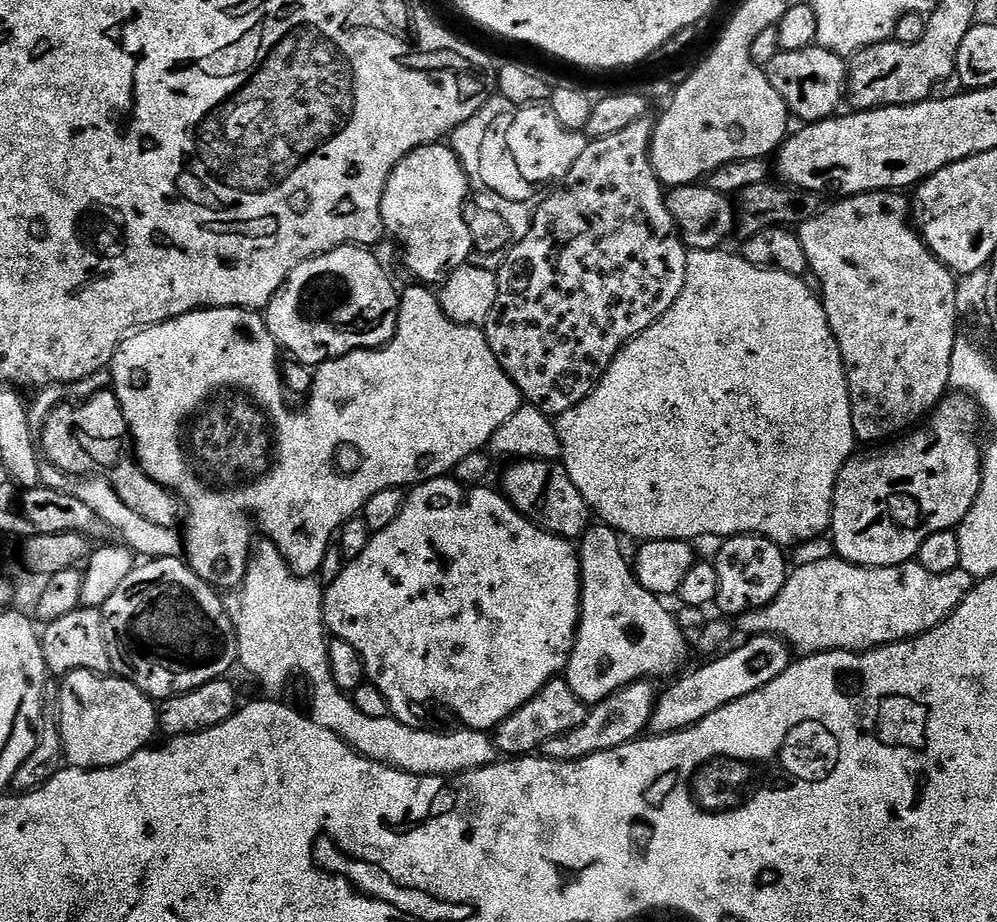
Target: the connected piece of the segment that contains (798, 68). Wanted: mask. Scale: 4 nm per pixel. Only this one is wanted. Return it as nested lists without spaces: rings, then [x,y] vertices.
[[[813,46],[806,50],[790,50],[789,52],[779,52],[766,65],[768,81],[774,90],[786,102],[789,113],[796,116],[800,122],[815,122],[826,120],[837,115],[836,108],[846,96],[848,86],[848,65],[845,57],[837,52],[830,51],[829,48]]]

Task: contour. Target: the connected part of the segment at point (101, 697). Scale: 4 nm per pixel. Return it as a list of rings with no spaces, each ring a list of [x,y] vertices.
[[[78,670],[77,672],[72,672],[69,676],[63,677],[61,684],[64,685],[60,688],[60,716],[58,715],[58,723],[60,725],[60,743],[62,745],[62,752],[69,765],[87,769],[112,768],[116,764],[126,762],[131,756],[135,755],[136,752],[142,751],[143,748],[147,748],[153,743],[152,735],[157,735],[158,732],[158,708],[152,697],[147,696],[142,690],[138,690],[138,686],[134,686],[128,680],[121,680],[120,677],[115,674],[103,676],[101,673],[91,672],[90,670]]]

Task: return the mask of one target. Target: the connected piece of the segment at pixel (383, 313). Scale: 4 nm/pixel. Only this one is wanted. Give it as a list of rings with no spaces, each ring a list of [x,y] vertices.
[[[344,244],[323,252],[321,256],[311,256],[302,262],[302,266],[298,266],[298,270],[294,270],[294,274],[290,274],[278,294],[274,294],[266,309],[268,332],[287,355],[289,352],[288,356],[293,361],[319,366],[351,352],[382,348],[394,338],[400,313],[400,292],[392,285],[387,270],[372,252],[375,251],[359,244]]]

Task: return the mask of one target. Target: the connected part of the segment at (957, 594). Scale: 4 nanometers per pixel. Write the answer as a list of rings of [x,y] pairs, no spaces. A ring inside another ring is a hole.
[[[832,555],[822,562],[810,562],[793,567],[788,580],[782,586],[778,598],[765,608],[745,612],[735,617],[737,633],[745,632],[745,637],[777,636],[793,653],[812,656],[816,652],[866,652],[870,648],[881,648],[887,644],[897,644],[903,640],[913,640],[924,632],[938,626],[966,598],[974,586],[974,578],[961,568],[950,574],[930,574],[918,562],[909,562],[889,568],[863,568],[849,560],[841,560]]]

